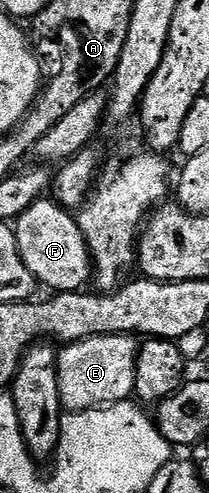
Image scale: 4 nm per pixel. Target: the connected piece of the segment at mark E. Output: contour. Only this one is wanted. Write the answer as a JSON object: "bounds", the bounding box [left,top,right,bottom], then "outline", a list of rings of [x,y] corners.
{"bounds":[58,335,140,412],"outline":[[[92,335],[58,351],[58,389],[65,412],[94,411],[109,403],[133,398],[136,389],[136,358],[140,348],[131,335]]]}

